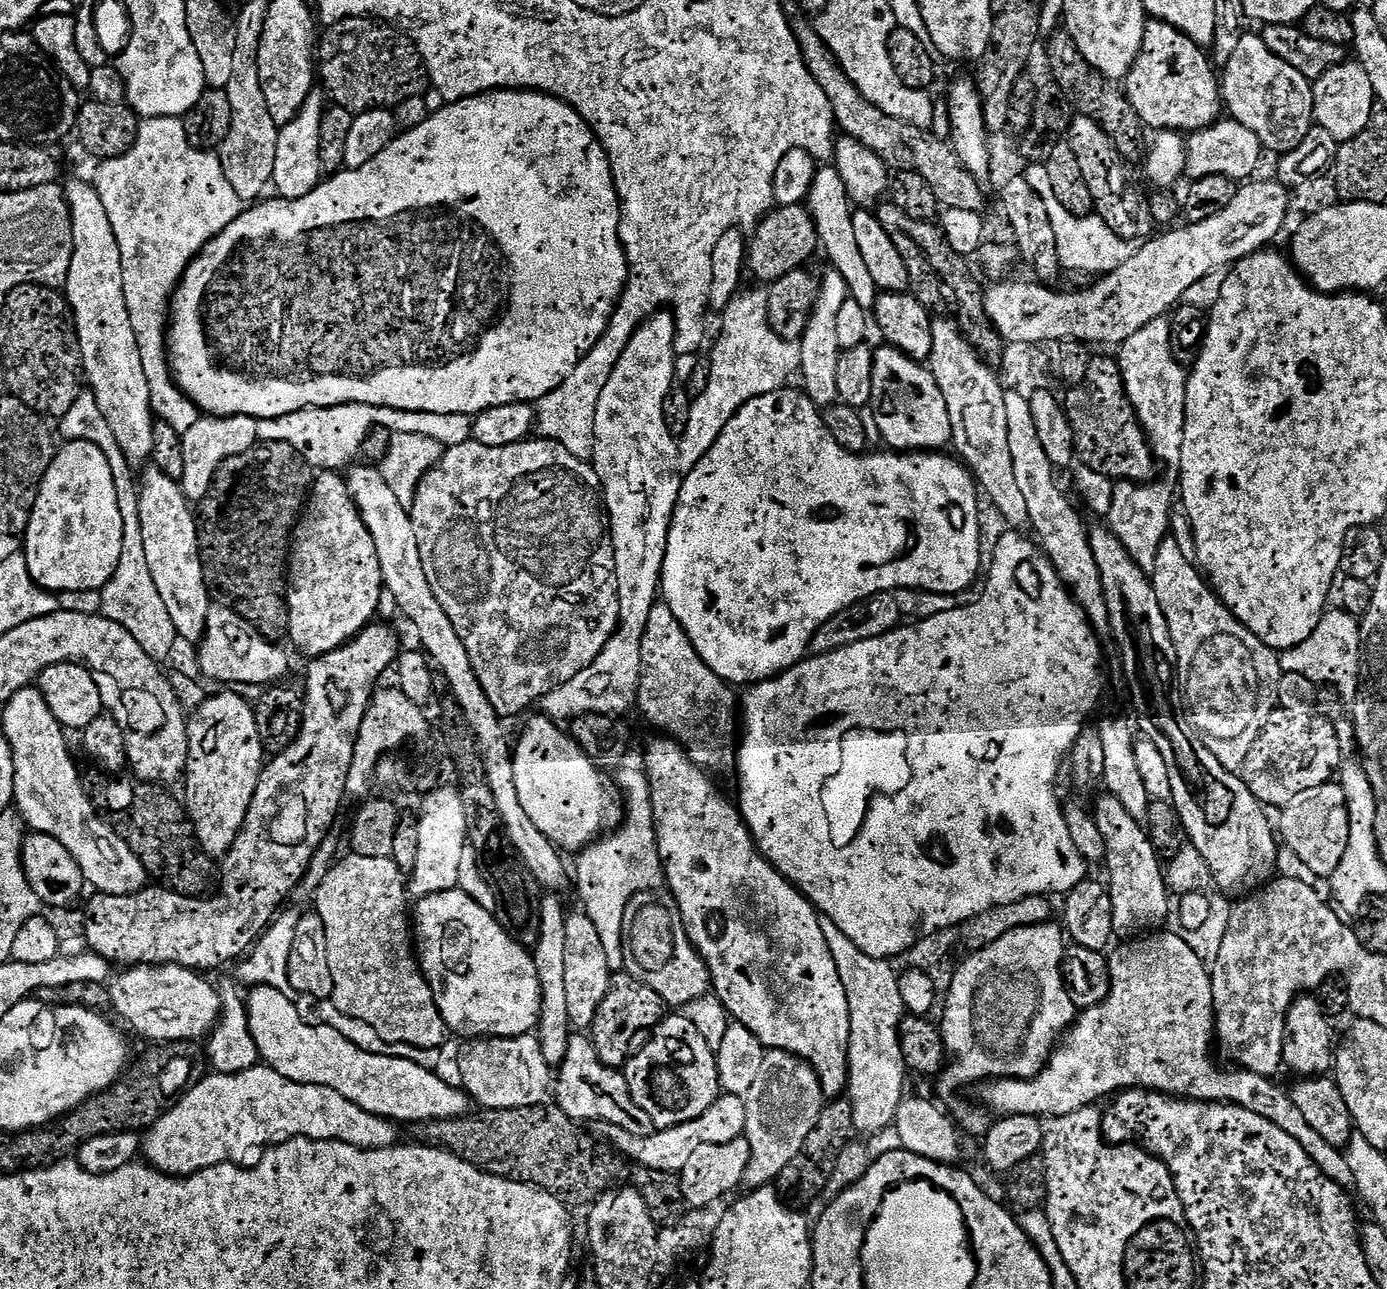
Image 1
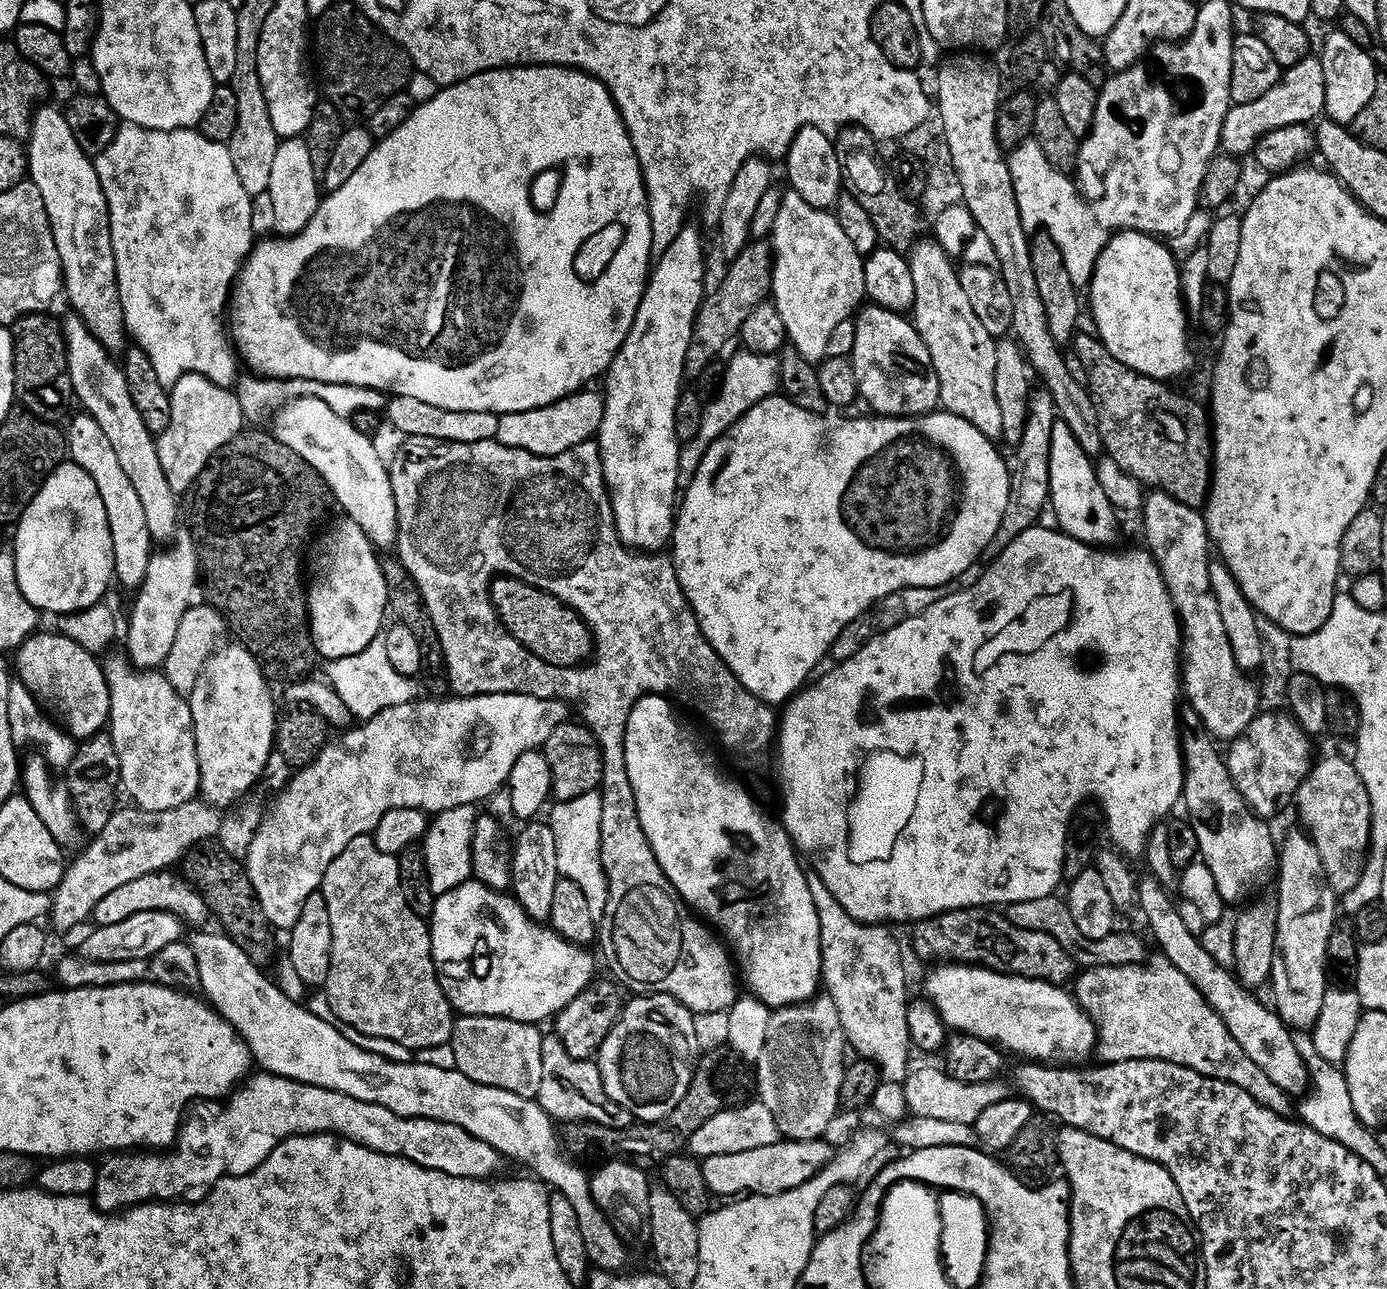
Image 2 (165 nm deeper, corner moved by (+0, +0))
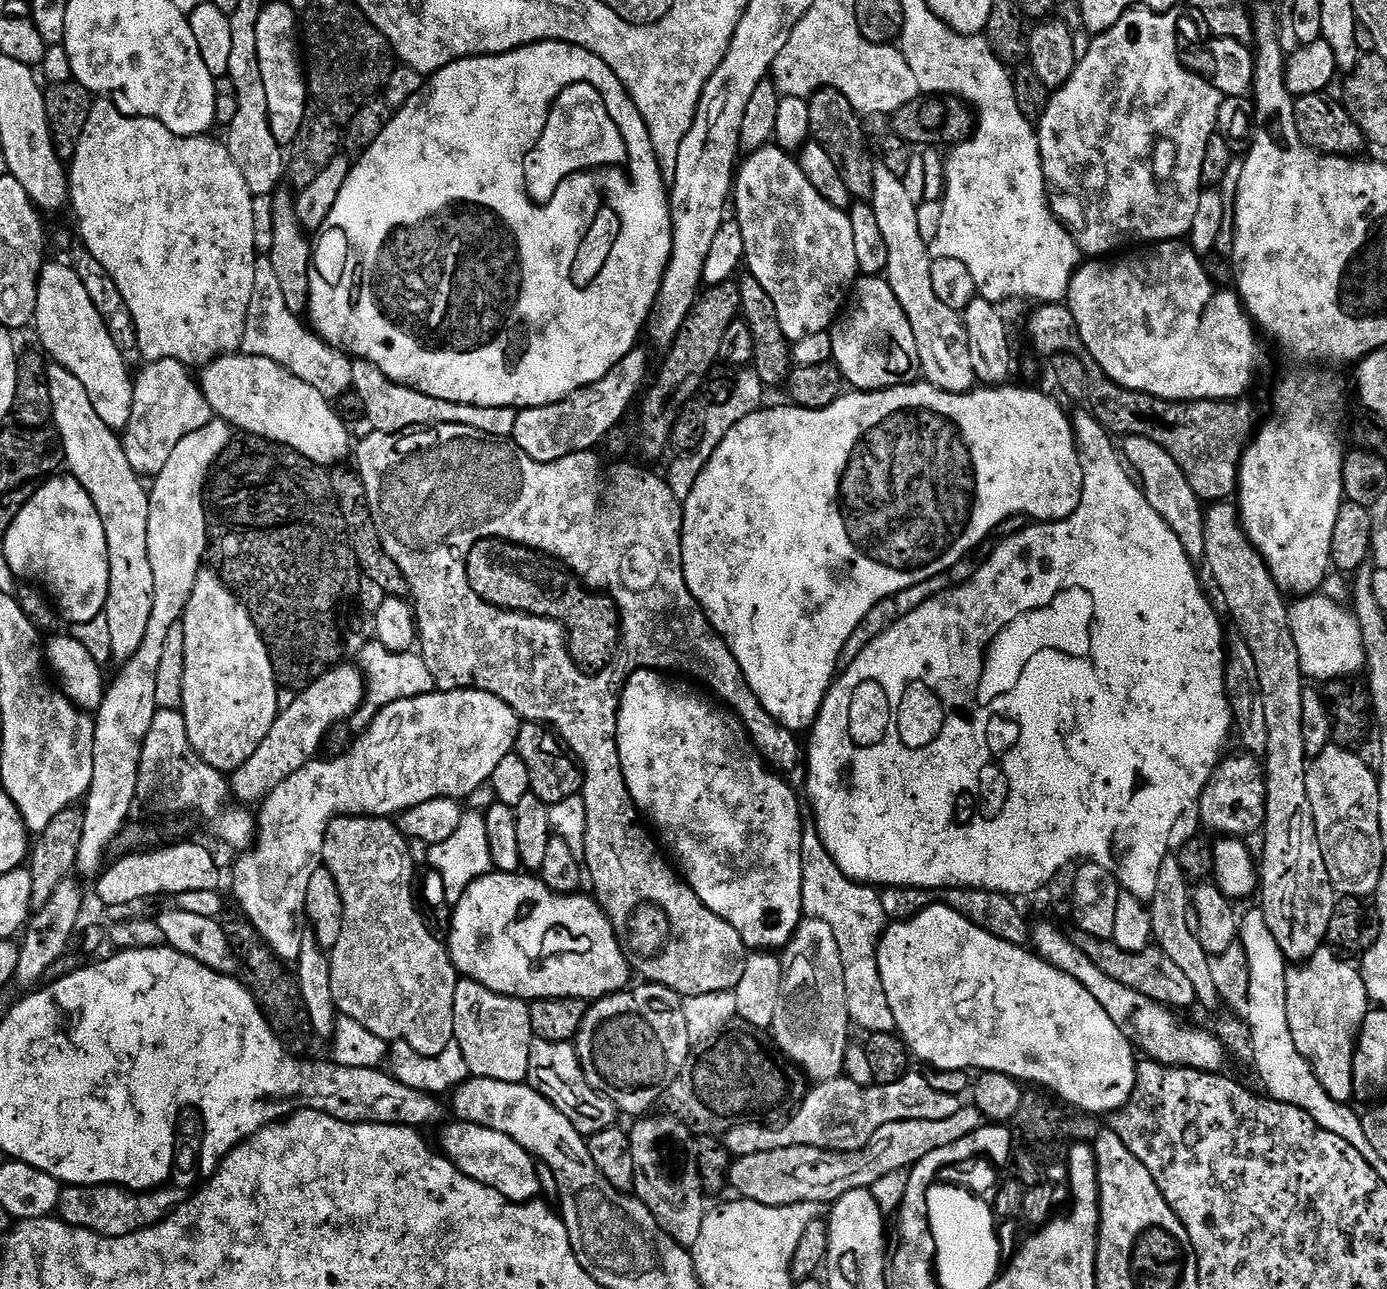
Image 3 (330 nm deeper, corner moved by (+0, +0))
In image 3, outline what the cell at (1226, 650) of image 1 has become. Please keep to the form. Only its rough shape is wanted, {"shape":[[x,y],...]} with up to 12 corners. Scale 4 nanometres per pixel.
{"shape":[[1132,435],[1126,457],[1150,506],[1203,561],[1205,509],[1159,439]]}

